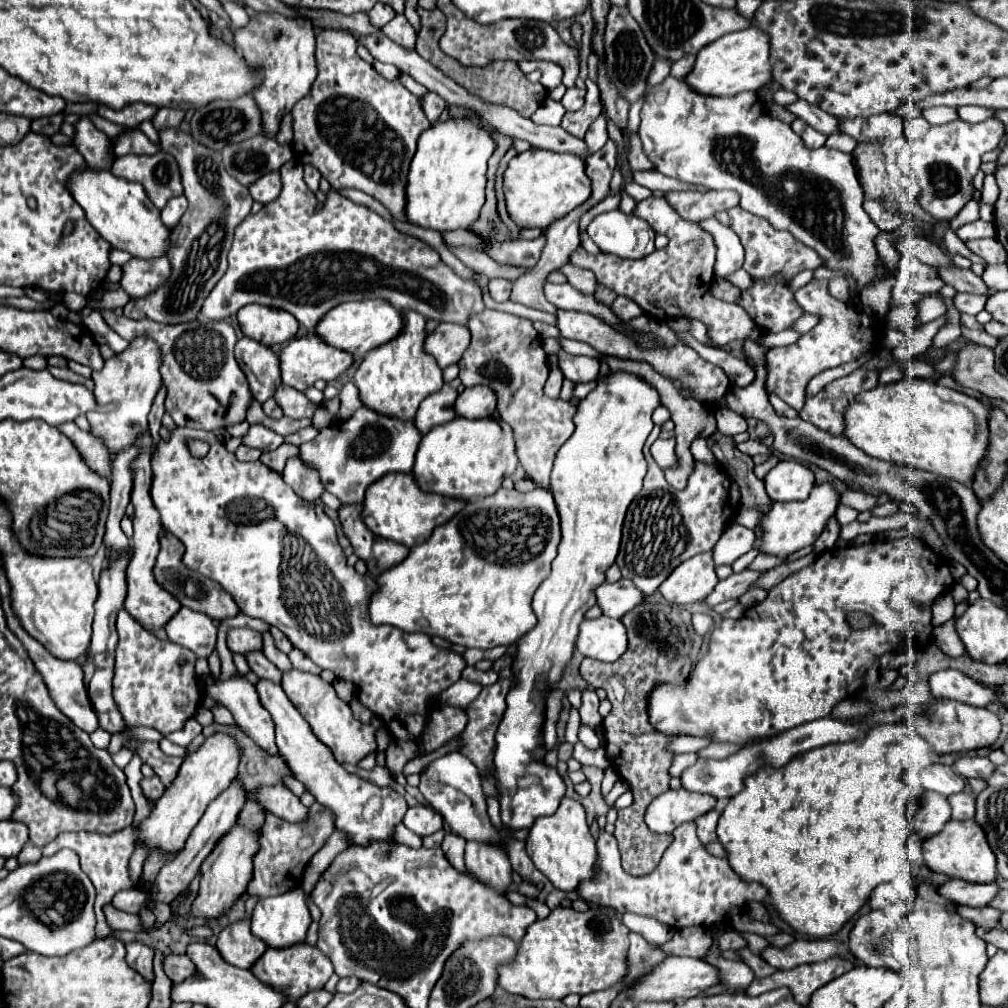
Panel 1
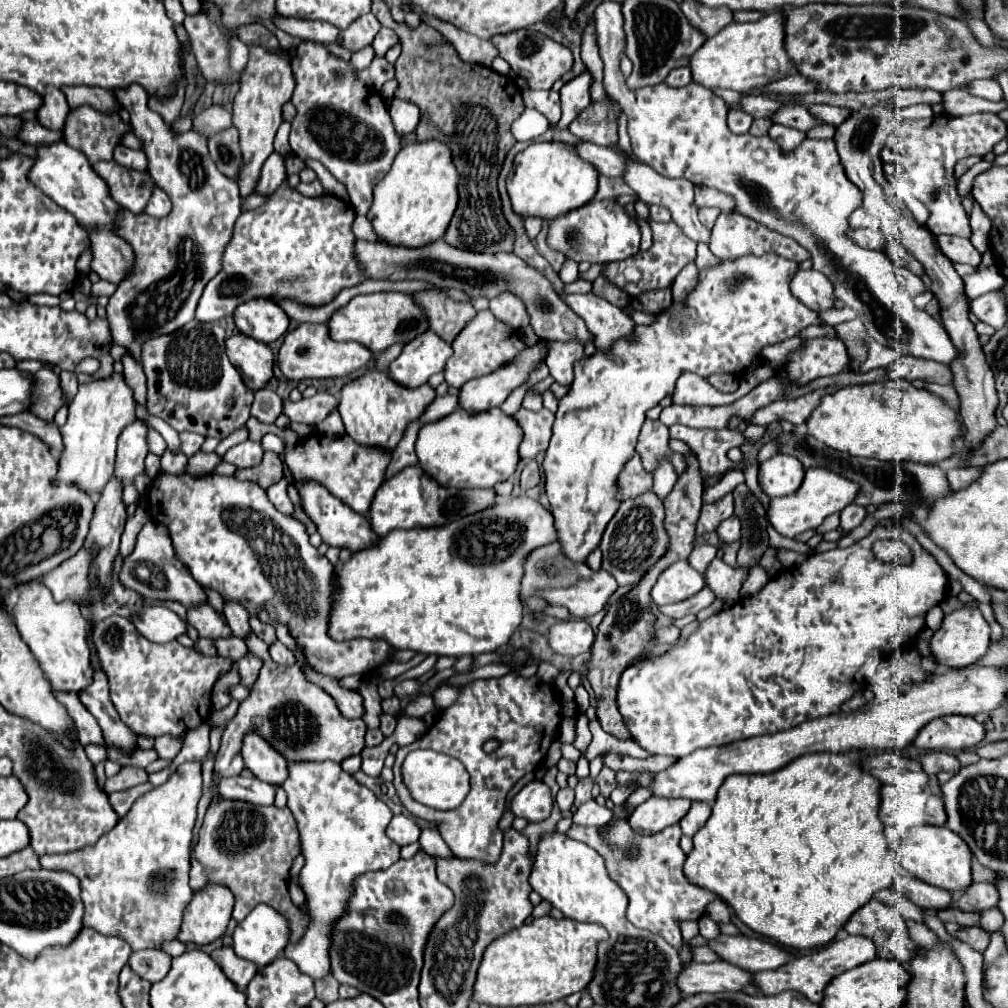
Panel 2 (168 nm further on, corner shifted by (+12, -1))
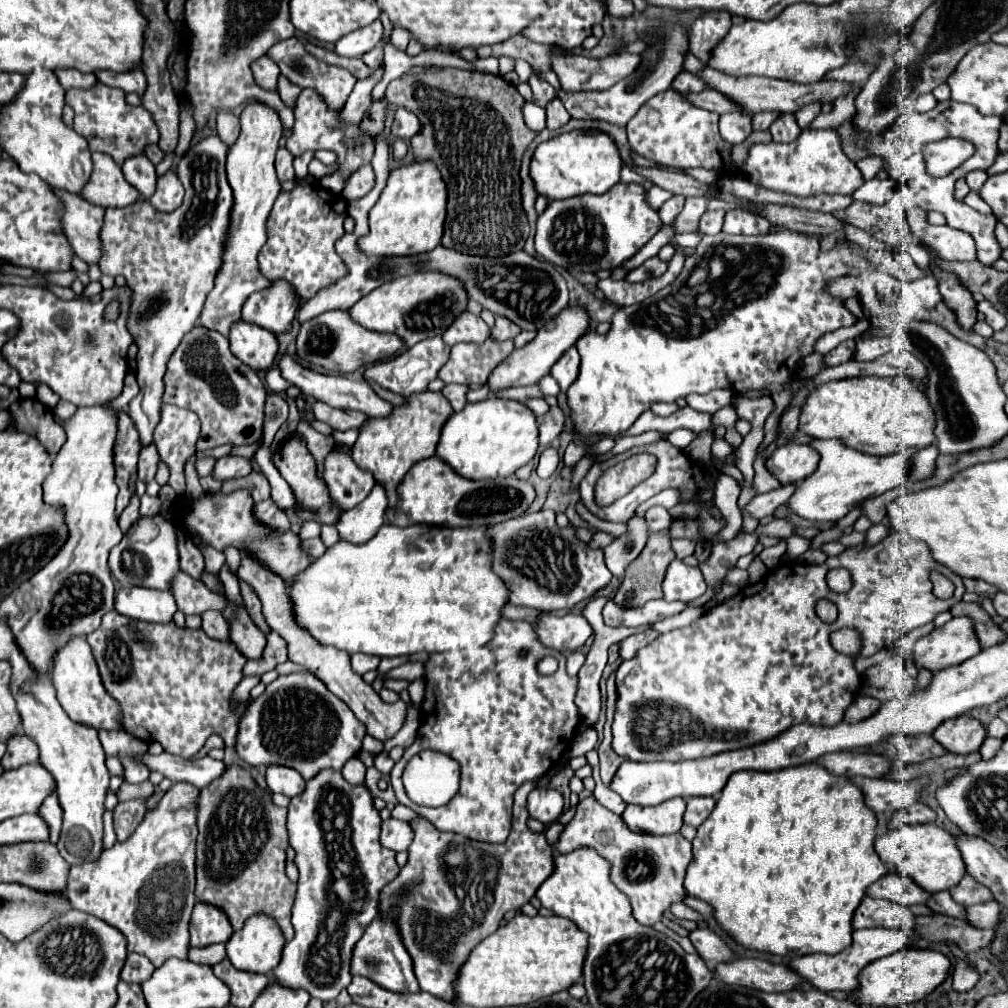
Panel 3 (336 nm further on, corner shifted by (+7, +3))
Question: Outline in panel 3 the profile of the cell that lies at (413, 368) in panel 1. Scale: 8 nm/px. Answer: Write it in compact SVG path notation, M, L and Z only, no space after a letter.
M421 392L409 396L409 406L395 406L393 414L387 418L371 418L359 432L359 438L353 446L353 462L373 474L375 482L385 486L389 508L395 508L399 502L397 486L409 472L409 468L429 456L435 456L435 448L441 436L441 428L447 418L453 414L449 400L441 392Z

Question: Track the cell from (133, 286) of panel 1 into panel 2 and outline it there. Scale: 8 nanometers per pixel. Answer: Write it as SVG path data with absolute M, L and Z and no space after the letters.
M108 230L88 232L88 234L92 240L92 250L94 250L92 270L102 280L120 284L132 272L132 266L136 264L132 246L128 246L124 238L110 234Z

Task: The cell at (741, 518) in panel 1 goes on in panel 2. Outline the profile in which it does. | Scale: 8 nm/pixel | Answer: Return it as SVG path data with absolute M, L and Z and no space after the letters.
M678 560L658 576L652 588L652 600L658 606L680 602L694 596L700 588L704 588L704 584L704 578L690 566L688 560Z

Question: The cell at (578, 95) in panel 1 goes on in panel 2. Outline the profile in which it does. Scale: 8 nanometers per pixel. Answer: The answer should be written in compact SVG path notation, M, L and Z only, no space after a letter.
M526 90L522 96L524 104L542 112L550 124L556 124L560 120L560 94L556 90Z

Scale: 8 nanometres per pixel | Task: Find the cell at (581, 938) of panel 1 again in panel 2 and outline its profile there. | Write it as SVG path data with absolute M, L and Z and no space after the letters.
M542 916L496 938L486 950L474 984L474 1000L490 1006L522 1006L562 1000L588 988L596 966L596 946L608 940L602 926Z

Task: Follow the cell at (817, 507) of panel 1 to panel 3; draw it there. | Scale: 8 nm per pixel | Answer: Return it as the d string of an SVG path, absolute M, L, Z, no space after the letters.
M813 440L811 446L821 454L819 466L797 486L789 500L789 510L811 522L837 522L867 498L901 486L909 476L909 458L917 452L905 450L889 456L871 456L835 440Z

